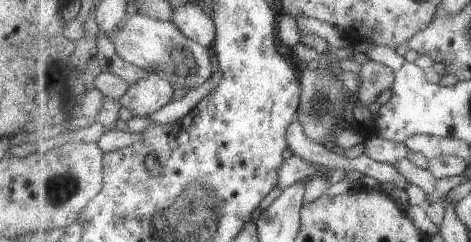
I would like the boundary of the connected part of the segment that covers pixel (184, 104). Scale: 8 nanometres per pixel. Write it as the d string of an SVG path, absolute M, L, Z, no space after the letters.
M218 68L206 83L203 83L199 88L187 91L184 97L180 100L171 101L166 107L160 109L160 111L152 113L149 119L156 124L174 124L177 121L180 121L182 116L193 111L196 105L198 105L208 93L212 93L212 91L220 85L222 75L224 75L222 69Z

